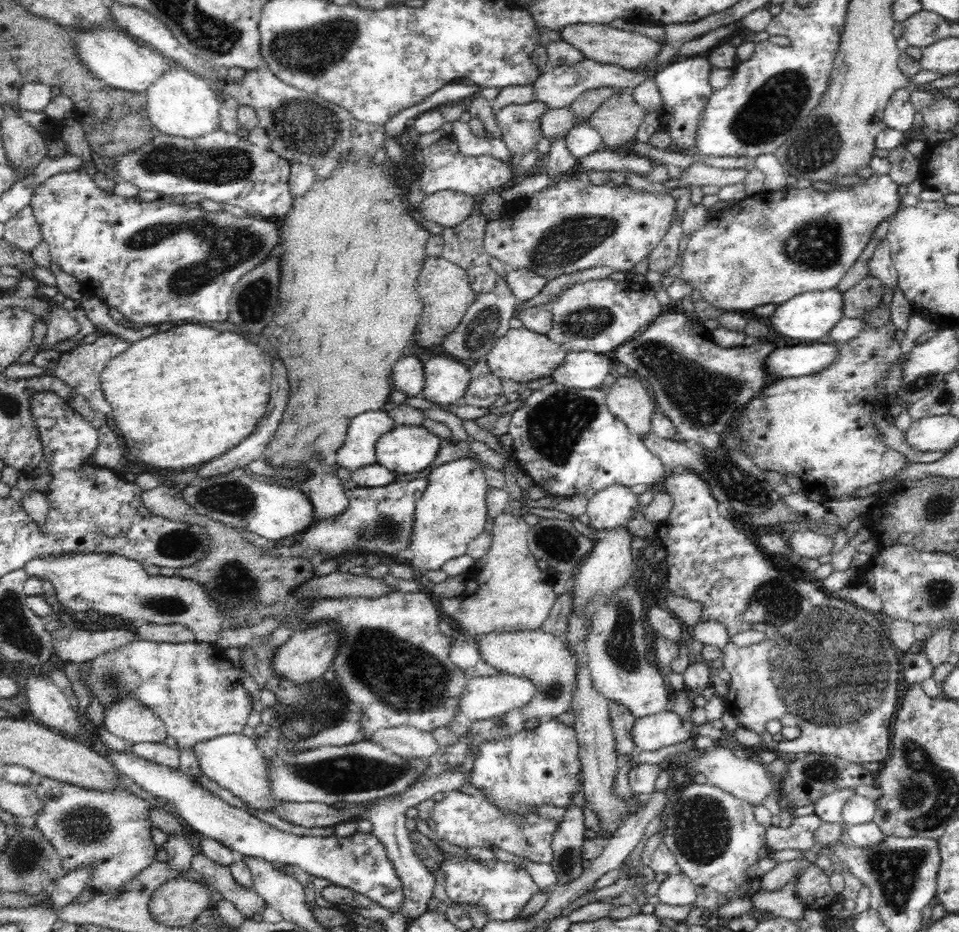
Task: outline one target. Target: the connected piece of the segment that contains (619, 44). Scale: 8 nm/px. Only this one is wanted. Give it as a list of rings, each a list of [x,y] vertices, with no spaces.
[[[571,25],[560,31],[563,41],[580,50],[586,59],[630,70],[636,70],[638,66],[642,68],[642,64],[657,58],[662,49],[662,44],[654,38],[648,38],[633,30],[613,28],[610,25]]]

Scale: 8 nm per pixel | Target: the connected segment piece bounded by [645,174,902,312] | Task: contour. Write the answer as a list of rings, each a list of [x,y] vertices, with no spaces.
[[[890,175],[870,176],[864,184],[856,184],[852,190],[816,190],[814,187],[796,189],[787,186],[781,200],[773,202],[765,190],[747,196],[731,204],[730,210],[718,212],[718,216],[693,232],[684,254],[677,256],[675,265],[663,273],[648,271],[647,282],[686,280],[691,288],[701,292],[701,298],[721,311],[751,311],[762,304],[781,305],[787,300],[808,291],[836,288],[848,269],[864,252],[874,230],[881,222],[894,216],[902,206],[898,183]]]

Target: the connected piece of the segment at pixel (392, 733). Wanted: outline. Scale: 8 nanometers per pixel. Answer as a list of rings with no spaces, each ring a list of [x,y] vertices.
[[[408,725],[378,729],[369,741],[402,758],[430,758],[440,747],[431,732],[422,732]]]

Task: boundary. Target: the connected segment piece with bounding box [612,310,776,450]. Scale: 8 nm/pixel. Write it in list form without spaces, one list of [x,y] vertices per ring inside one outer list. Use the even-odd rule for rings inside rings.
[[[679,310],[661,314],[644,332],[622,344],[612,354],[613,360],[624,363],[649,385],[658,412],[665,414],[674,423],[677,441],[693,440],[708,450],[716,450],[732,420],[766,387],[764,362],[767,362],[768,354],[775,348],[772,342],[766,340],[758,340],[750,346],[722,348],[712,341],[711,331],[703,323],[695,319],[688,320],[684,312]]]

